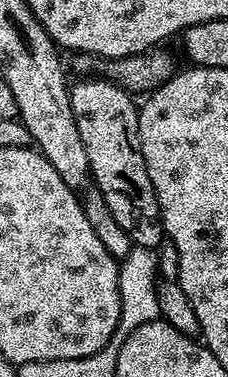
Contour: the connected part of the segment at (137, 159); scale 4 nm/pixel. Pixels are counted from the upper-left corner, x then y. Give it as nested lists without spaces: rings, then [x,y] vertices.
[[[81,78],[78,84],[74,83],[69,90],[69,101],[71,102],[71,114],[75,114],[75,126],[79,126],[79,138],[83,138],[83,147],[87,149],[87,162],[89,163],[89,175],[92,183],[96,187],[100,188],[102,193],[110,194],[109,192],[118,192],[123,199],[129,200],[131,207],[137,211],[137,221],[131,224],[131,235],[133,238],[134,245],[138,248],[151,248],[154,250],[160,249],[162,240],[166,239],[165,227],[161,225],[161,211],[159,210],[159,202],[157,201],[157,195],[155,194],[155,186],[151,186],[151,174],[147,174],[147,162],[143,162],[143,154],[141,153],[141,139],[139,138],[139,118],[137,117],[139,108],[135,103],[133,105],[134,97],[130,95],[126,89],[122,88],[121,85],[113,83],[111,80],[104,78],[96,78],[97,80],[89,80],[93,78]]]

